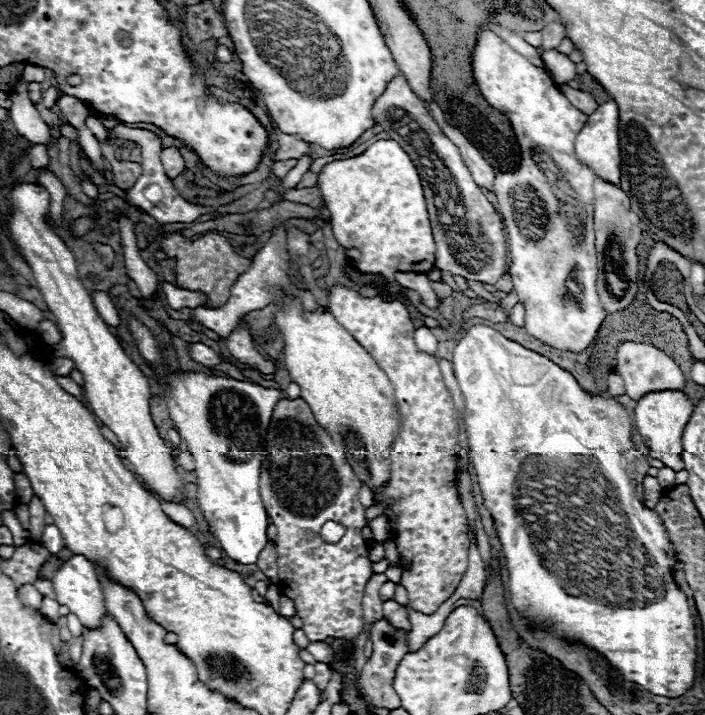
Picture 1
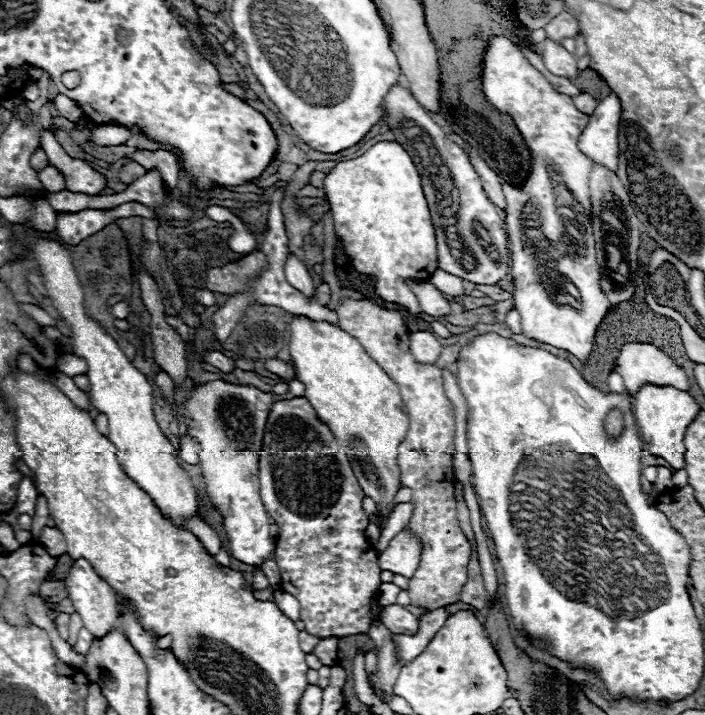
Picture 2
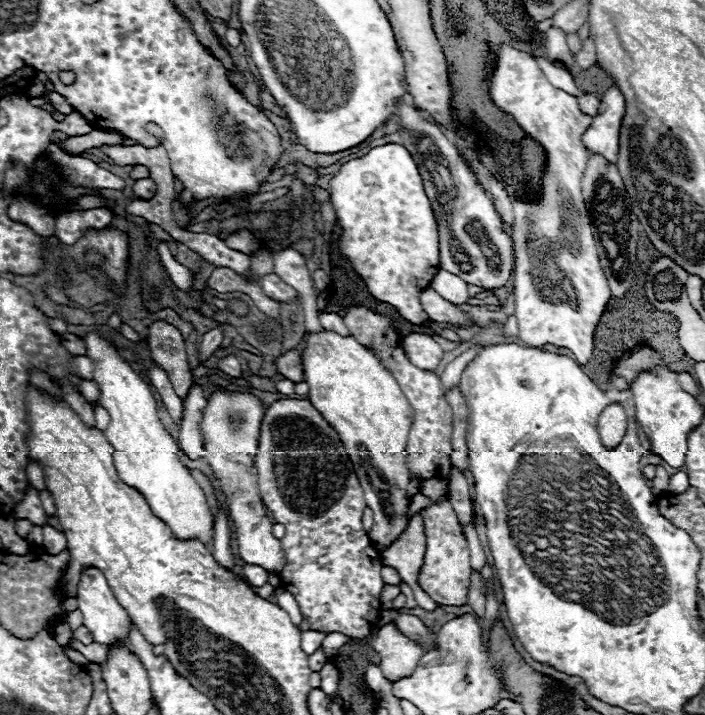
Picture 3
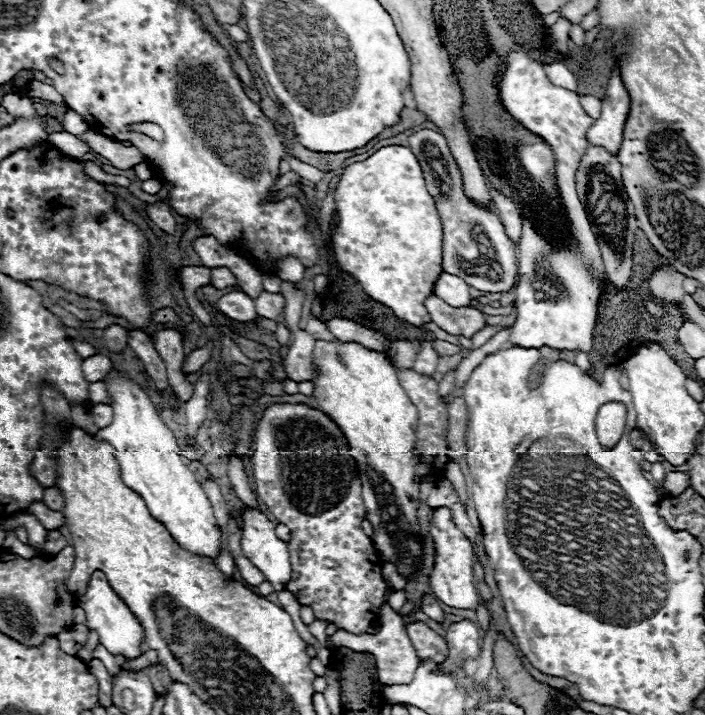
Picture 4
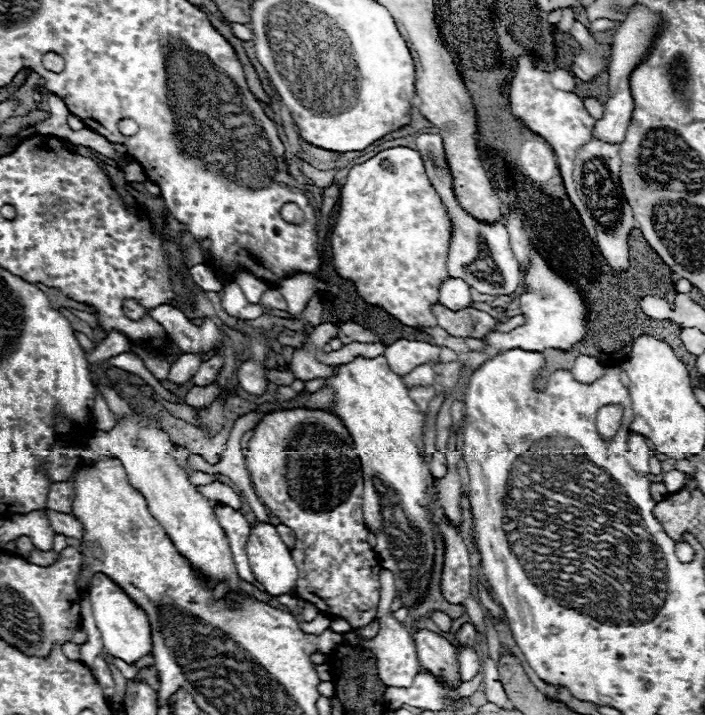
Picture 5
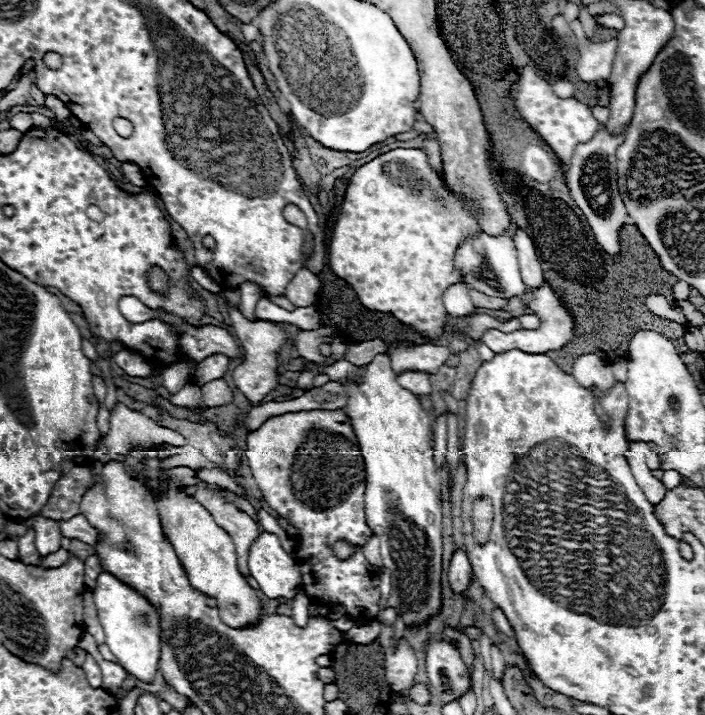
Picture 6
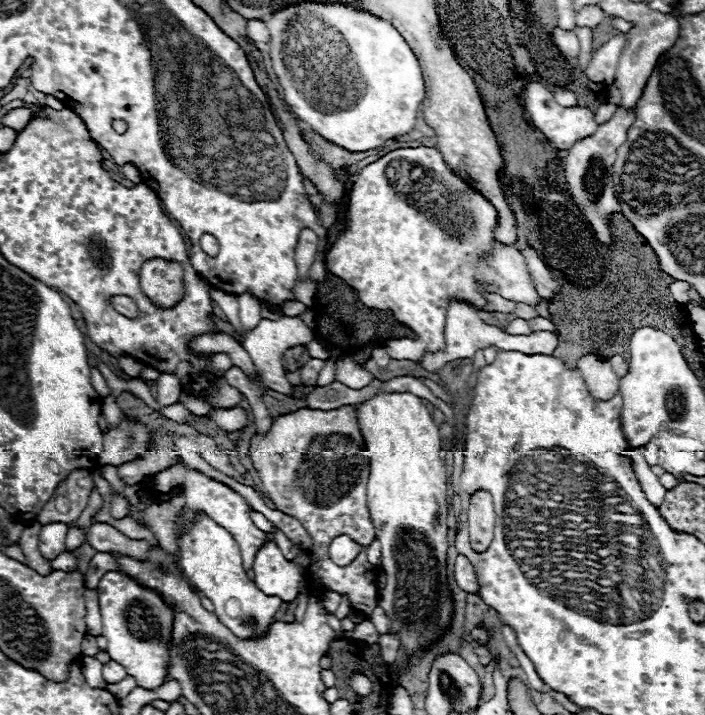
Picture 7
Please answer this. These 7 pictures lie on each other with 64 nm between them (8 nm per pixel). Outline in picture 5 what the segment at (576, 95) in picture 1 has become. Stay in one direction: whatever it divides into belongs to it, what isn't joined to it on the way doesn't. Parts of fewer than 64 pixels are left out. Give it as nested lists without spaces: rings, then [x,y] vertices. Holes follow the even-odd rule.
[[[584,98],[582,102],[584,102],[584,108],[588,110],[588,114],[592,114],[592,118],[596,118],[596,120],[602,118],[604,108],[602,108],[602,104],[596,98]]]

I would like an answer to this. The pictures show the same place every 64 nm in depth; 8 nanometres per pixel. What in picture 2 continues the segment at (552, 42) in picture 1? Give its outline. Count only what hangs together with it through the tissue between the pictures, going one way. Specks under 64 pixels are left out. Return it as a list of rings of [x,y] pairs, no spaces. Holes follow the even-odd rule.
[[[562,12],[558,14],[550,24],[546,24],[546,38],[554,40],[554,42],[560,42],[564,38],[574,38],[576,32],[578,32],[578,22],[572,14],[568,12]]]

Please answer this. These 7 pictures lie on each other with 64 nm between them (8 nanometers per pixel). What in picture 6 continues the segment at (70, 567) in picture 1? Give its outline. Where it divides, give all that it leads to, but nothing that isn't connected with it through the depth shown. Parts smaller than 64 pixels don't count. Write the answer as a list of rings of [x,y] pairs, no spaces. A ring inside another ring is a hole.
[[[102,572],[92,590],[94,606],[98,612],[100,626],[106,636],[106,646],[120,660],[120,664],[136,678],[150,682],[158,670],[160,658],[160,618],[148,600],[136,594],[132,588],[122,584],[108,572]]]

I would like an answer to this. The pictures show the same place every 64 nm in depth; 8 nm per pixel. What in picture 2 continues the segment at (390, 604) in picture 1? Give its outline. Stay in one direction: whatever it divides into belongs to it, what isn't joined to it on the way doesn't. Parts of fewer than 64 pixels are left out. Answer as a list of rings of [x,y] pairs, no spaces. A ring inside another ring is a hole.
[[[398,604],[386,606],[378,620],[384,622],[396,634],[416,634],[418,630],[418,618],[410,614],[404,606],[398,606]]]

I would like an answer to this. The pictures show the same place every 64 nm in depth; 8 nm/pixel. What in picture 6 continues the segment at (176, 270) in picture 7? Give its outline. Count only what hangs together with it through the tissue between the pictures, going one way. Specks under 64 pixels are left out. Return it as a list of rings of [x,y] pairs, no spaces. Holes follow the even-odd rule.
[[[154,268],[152,272],[150,272],[150,286],[154,288],[154,290],[166,290],[166,274],[162,272],[162,270],[158,270],[158,268]]]

